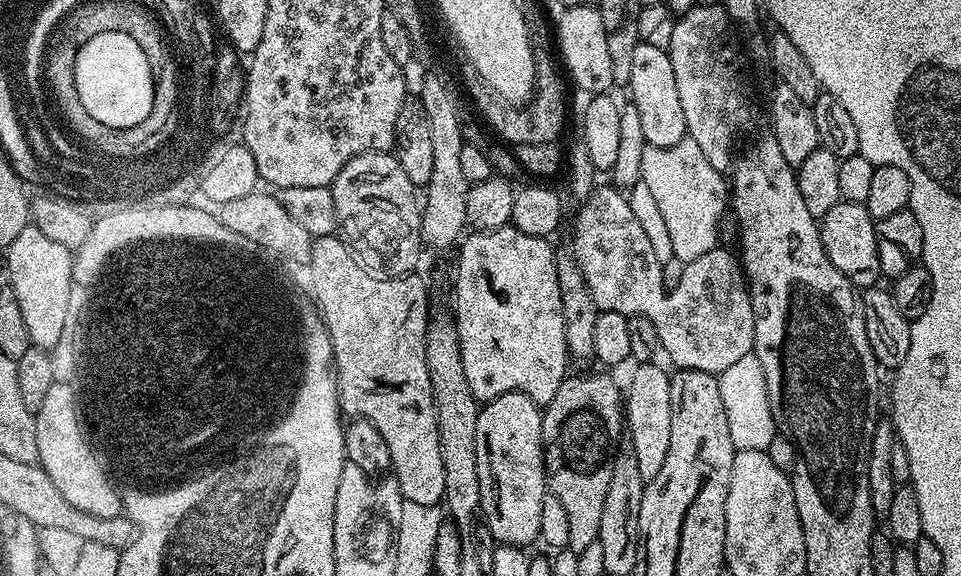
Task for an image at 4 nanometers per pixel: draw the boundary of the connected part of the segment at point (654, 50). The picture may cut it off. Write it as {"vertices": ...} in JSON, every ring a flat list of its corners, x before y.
{"vertices":[[640,42,634,46,634,58,631,59,630,80,627,91,632,91,631,107,638,110,642,124,645,145,654,148,674,146,688,136,686,117,682,114,681,99,678,96,674,69,667,51,656,44]]}

